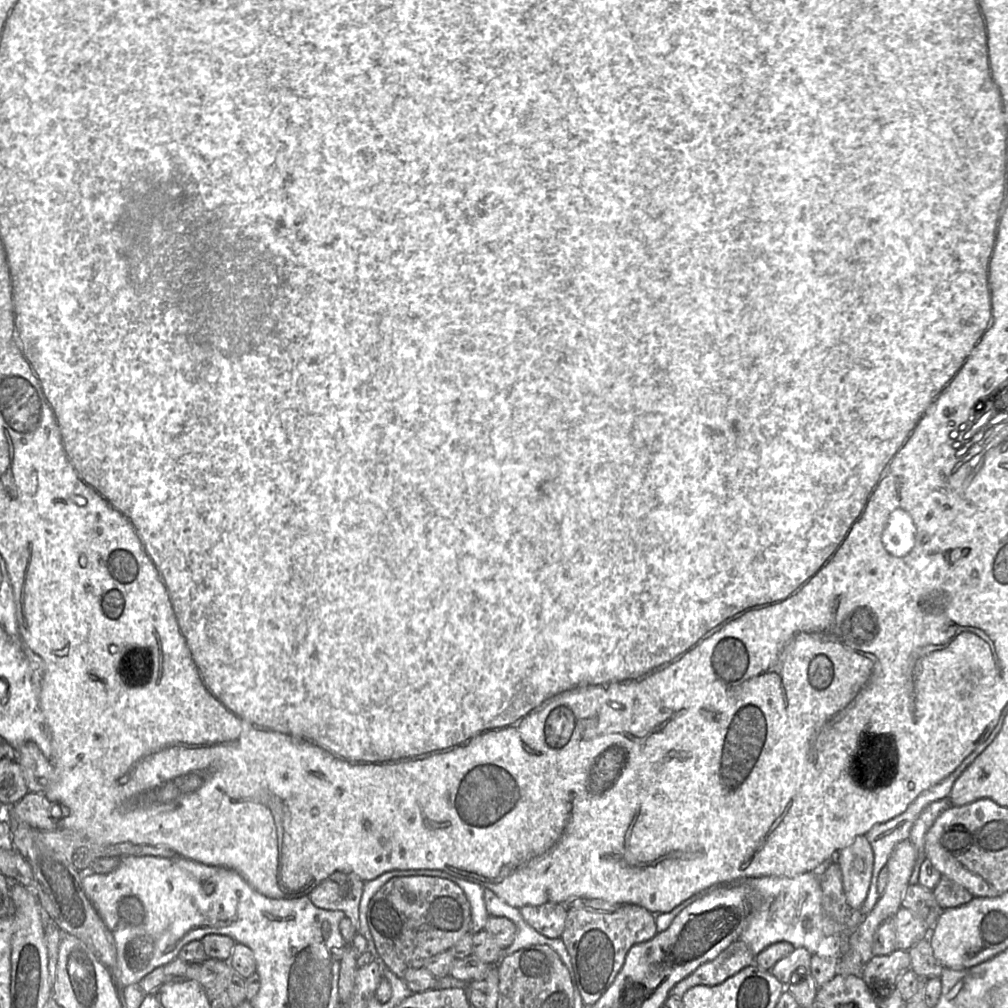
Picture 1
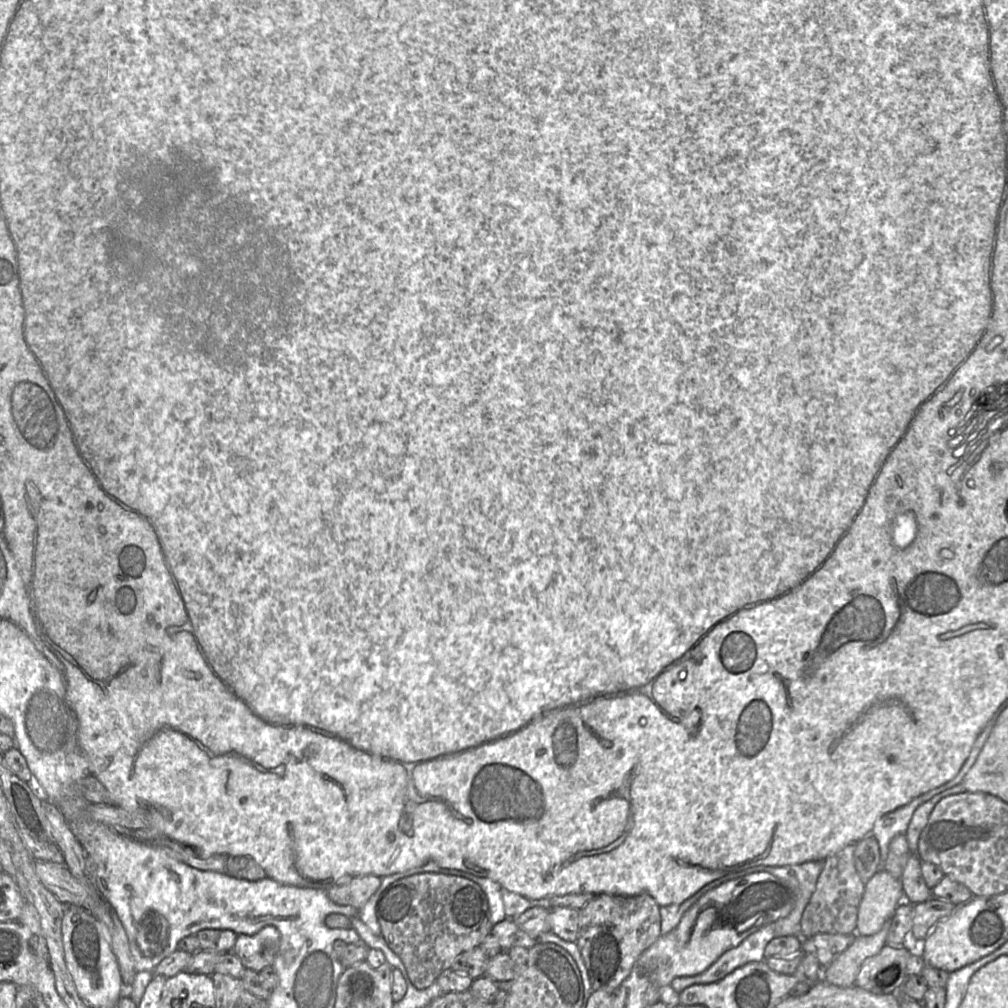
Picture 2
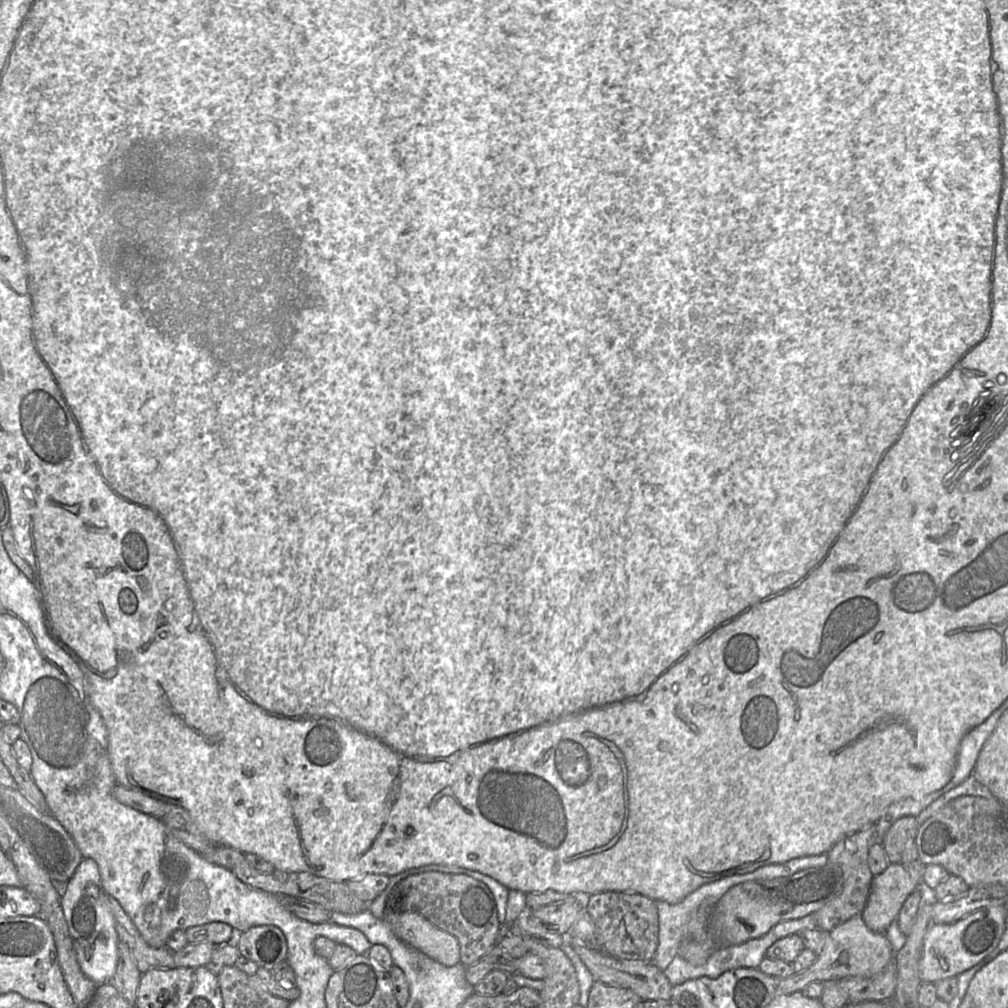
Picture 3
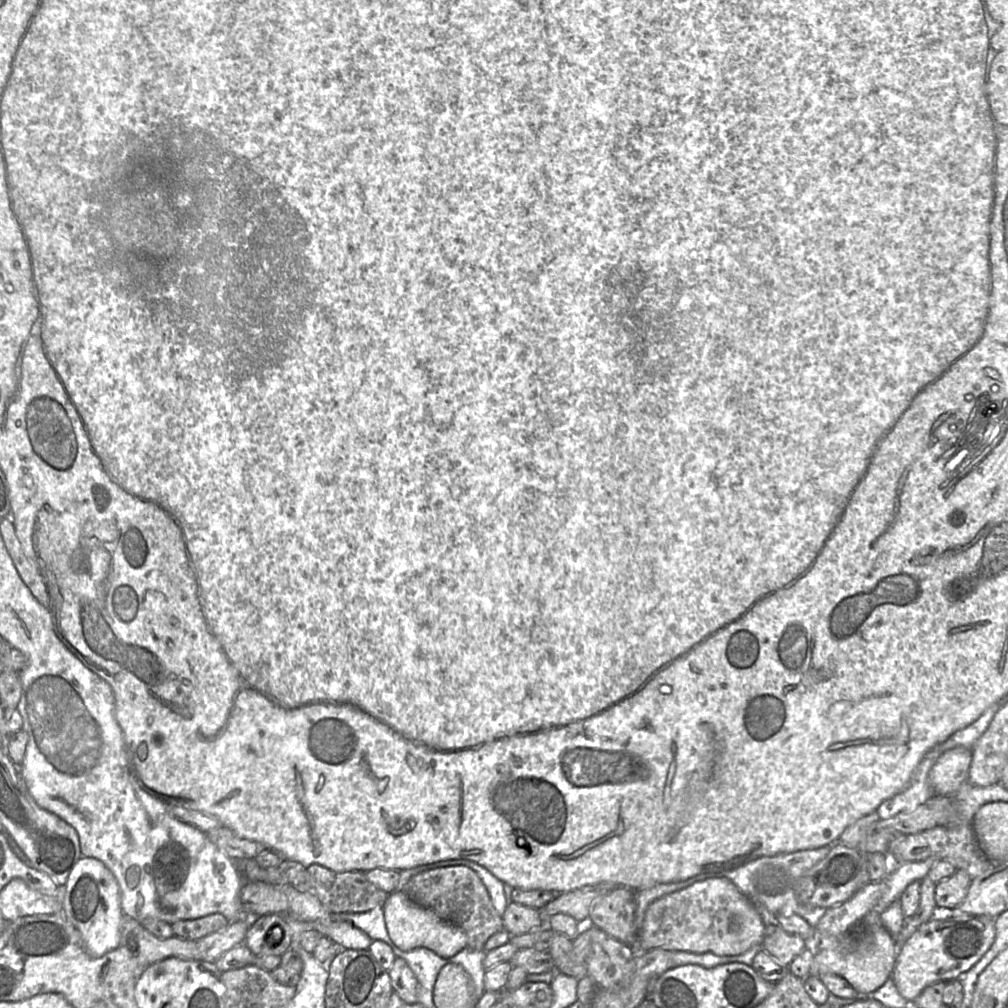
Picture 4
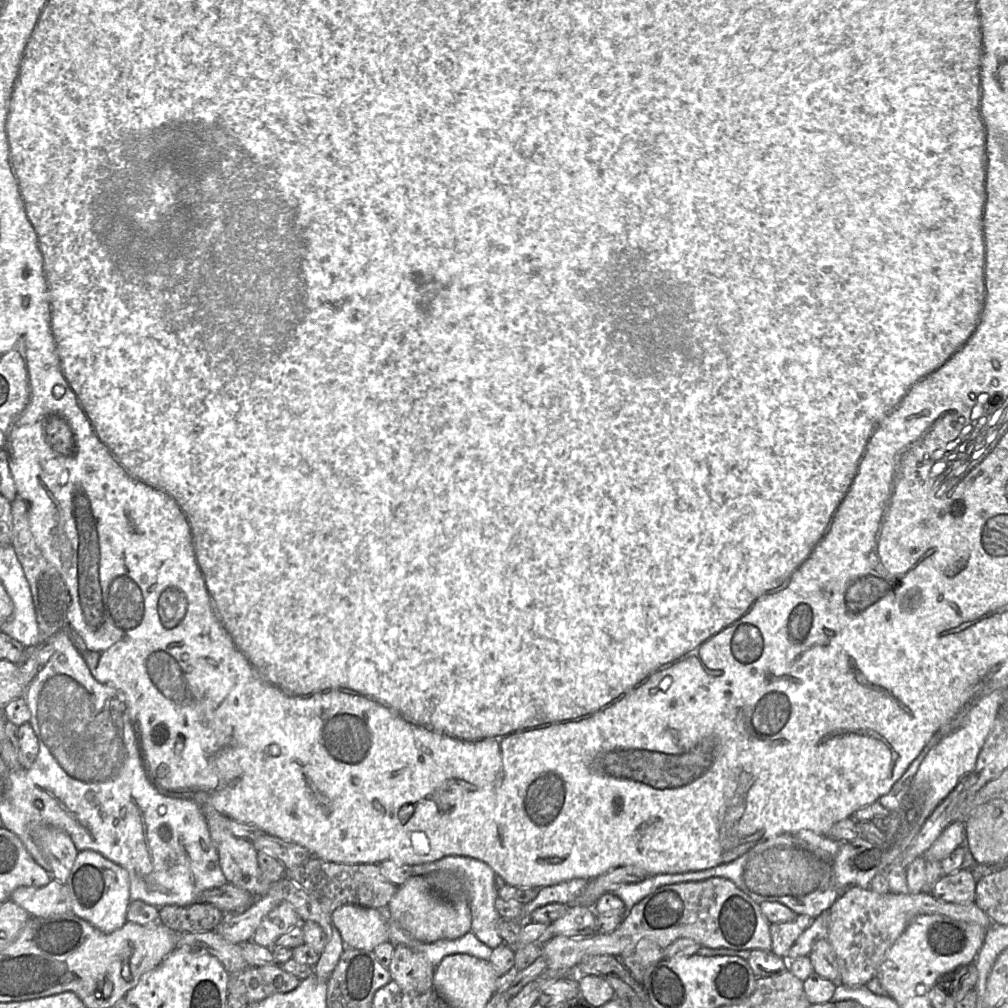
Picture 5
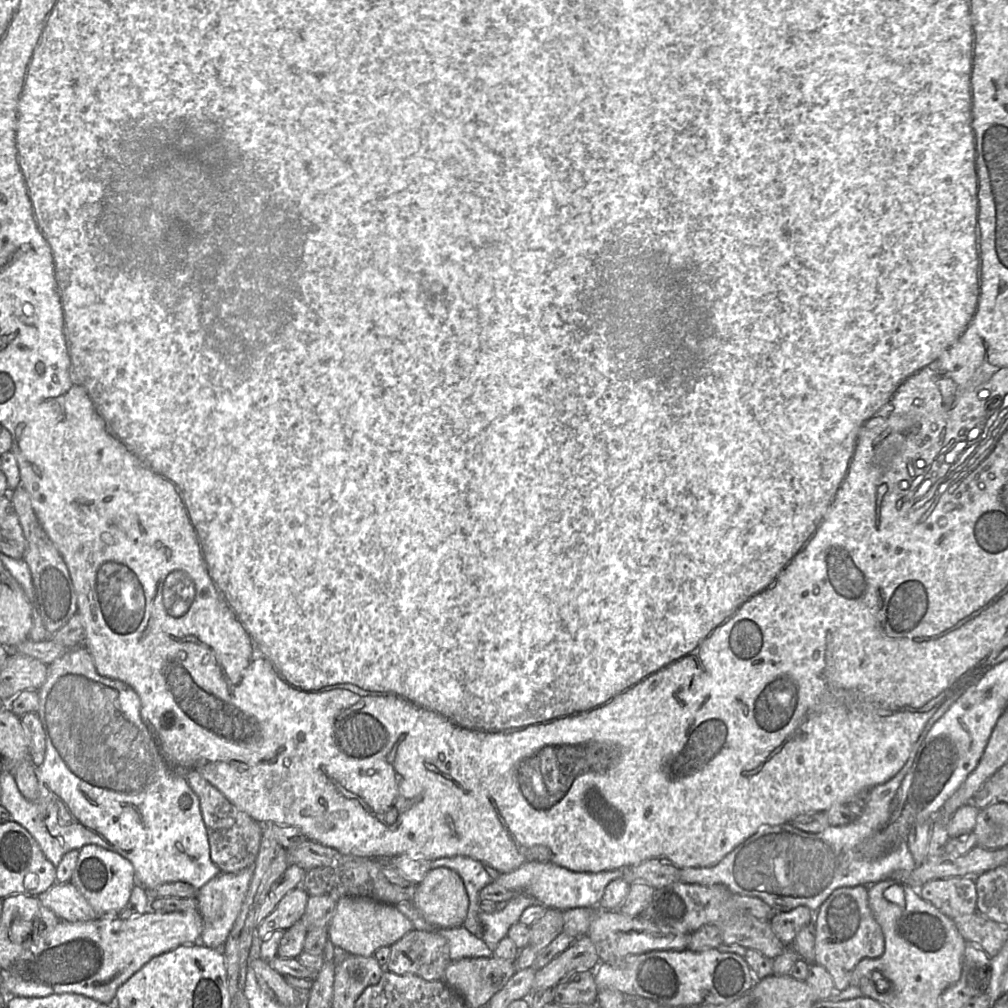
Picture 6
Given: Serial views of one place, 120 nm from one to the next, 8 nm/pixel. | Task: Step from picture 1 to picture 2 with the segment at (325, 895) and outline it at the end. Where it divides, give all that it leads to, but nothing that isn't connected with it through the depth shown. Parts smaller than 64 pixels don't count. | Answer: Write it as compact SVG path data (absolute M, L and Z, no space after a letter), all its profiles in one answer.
M365 875L344 879L329 887L329 899L338 905L352 906L358 911L365 905L381 884L381 878Z

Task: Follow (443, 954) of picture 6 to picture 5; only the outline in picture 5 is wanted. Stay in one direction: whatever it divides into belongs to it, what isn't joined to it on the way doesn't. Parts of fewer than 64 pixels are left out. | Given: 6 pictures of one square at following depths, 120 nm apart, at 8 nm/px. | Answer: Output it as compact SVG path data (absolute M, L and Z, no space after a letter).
M400 944L395 946L388 967L391 980L411 993L422 993L432 989L436 967L418 951Z

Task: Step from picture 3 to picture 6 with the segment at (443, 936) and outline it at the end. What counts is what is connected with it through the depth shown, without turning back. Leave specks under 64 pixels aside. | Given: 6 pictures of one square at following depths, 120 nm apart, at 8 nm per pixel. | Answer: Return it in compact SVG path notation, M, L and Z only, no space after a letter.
M445 867L431 869L426 874L412 903L428 923L438 928L463 926L469 909L461 876Z

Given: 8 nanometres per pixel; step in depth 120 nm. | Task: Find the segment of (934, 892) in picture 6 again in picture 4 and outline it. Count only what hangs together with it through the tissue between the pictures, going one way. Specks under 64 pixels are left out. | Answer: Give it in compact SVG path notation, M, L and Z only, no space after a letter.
M956 869L947 879L941 880L935 887L935 902L938 907L957 908L966 897L972 878L961 869Z

